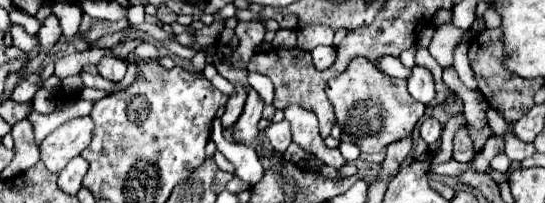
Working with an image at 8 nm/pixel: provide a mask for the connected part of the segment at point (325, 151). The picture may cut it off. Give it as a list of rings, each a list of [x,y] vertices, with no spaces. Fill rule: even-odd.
[[[291,105],[291,107],[285,109],[285,119],[291,123],[293,141],[299,143],[303,149],[309,149],[321,161],[325,161],[327,165],[331,165],[335,169],[349,163],[349,161],[343,159],[339,149],[329,149],[323,143],[323,139],[319,135],[319,127],[317,127],[317,117],[311,111],[305,111],[305,109],[297,107],[297,105]]]

